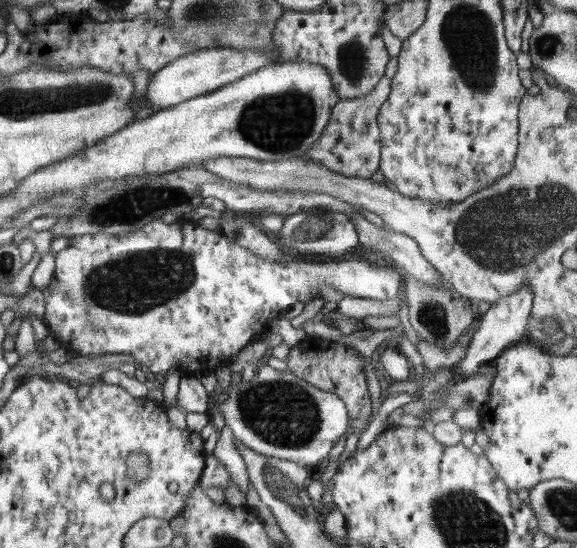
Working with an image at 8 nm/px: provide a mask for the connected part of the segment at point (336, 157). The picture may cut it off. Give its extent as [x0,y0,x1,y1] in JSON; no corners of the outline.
[303,75,392,179]

